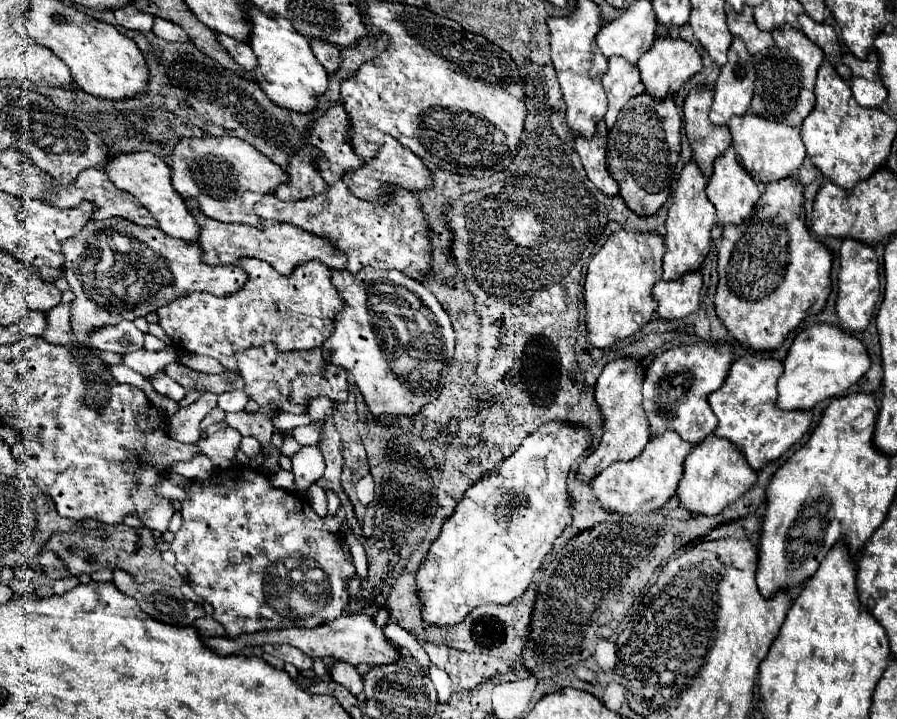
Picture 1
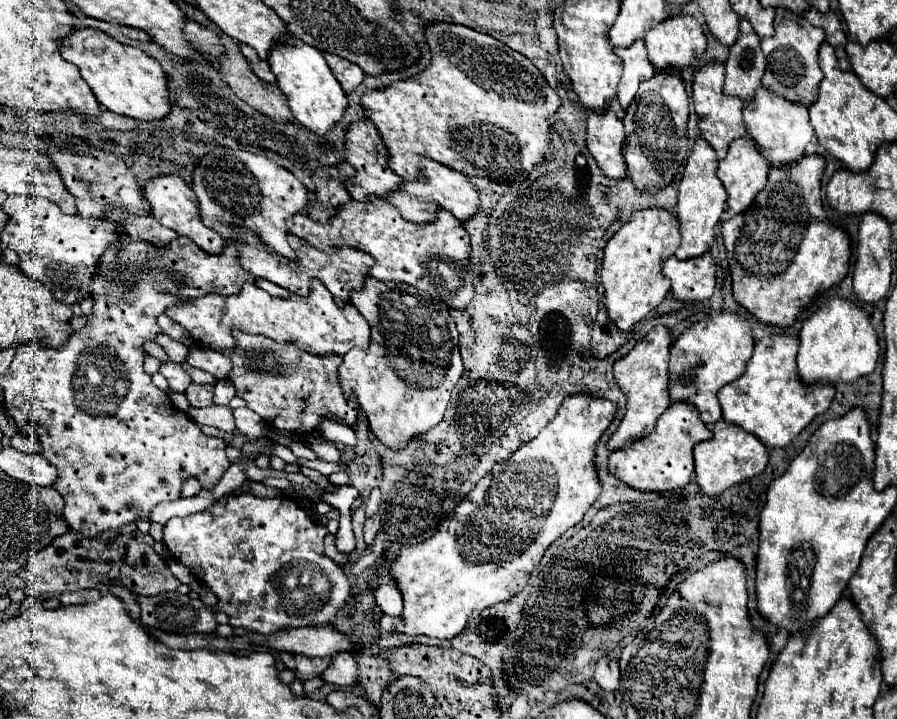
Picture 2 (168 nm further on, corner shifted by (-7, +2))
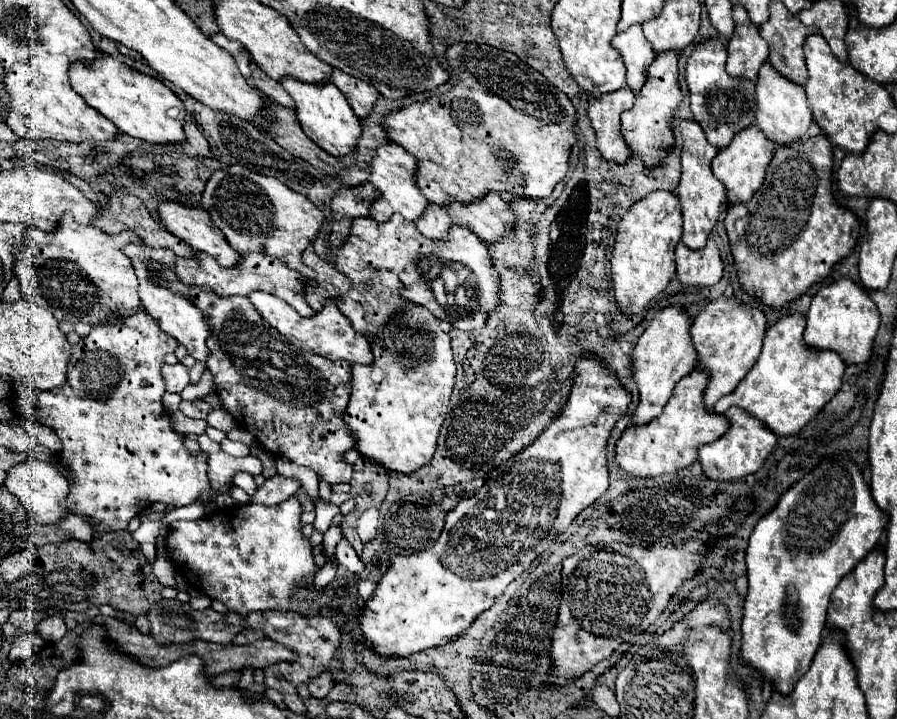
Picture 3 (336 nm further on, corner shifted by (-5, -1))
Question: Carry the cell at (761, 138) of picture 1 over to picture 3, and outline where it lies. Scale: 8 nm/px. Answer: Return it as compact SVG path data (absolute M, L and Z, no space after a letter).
M764 63L760 69L760 77L756 81L756 127L774 143L774 145L790 145L794 141L802 141L812 125L812 113L806 105L804 87L792 85L780 73L770 69L770 63Z

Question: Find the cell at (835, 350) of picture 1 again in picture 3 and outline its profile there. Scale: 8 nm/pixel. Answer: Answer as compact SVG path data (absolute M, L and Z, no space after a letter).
M848 277L838 279L836 283L822 287L810 305L806 315L804 343L816 351L832 351L840 355L846 365L868 363L872 355L872 343L880 325L880 315L876 305L870 301L866 291L850 281Z

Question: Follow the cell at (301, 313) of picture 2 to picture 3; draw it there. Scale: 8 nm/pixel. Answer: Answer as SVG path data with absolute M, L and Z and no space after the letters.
M254 291L248 297L250 297L254 309L260 313L260 317L266 323L270 323L276 331L280 331L290 343L300 347L302 351L312 351L316 355L324 355L330 361L346 359L348 363L366 363L366 365L370 365L374 361L372 351L370 351L370 341L362 333L352 329L350 321L346 317L342 317L342 313L334 305L334 301L326 299L326 305L322 307L322 311L318 311L312 317L300 317L290 305L286 305L286 301L274 297L270 293Z

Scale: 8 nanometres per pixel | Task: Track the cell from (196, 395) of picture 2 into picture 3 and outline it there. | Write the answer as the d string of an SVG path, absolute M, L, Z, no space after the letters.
M196 399L196 401L182 401L180 403L180 411L186 415L186 417L194 417L194 419L206 419L212 411L212 407L202 401L202 399Z

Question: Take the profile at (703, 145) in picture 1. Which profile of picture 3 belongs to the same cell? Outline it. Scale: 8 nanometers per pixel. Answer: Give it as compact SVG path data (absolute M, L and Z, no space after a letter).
M702 41L688 59L686 65L686 83L690 89L690 109L694 121L706 133L706 139L716 149L726 149L734 135L754 123L754 83L750 81L730 81L730 75L724 71L726 65L726 47L716 41Z

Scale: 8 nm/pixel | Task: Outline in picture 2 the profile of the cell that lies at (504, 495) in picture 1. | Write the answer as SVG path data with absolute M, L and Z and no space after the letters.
M590 394L568 396L562 402L556 418L536 438L522 444L508 460L494 464L494 468L474 486L474 490L450 512L432 538L416 546L402 546L390 570L402 594L404 608L400 616L382 616L382 630L406 636L450 640L454 634L460 634L460 630L464 630L470 618L480 614L480 610L518 594L528 584L528 578L540 564L546 548L568 528L580 524L584 514L600 496L602 486L594 462L596 444L614 420L616 410L618 404L606 398L596 398Z

